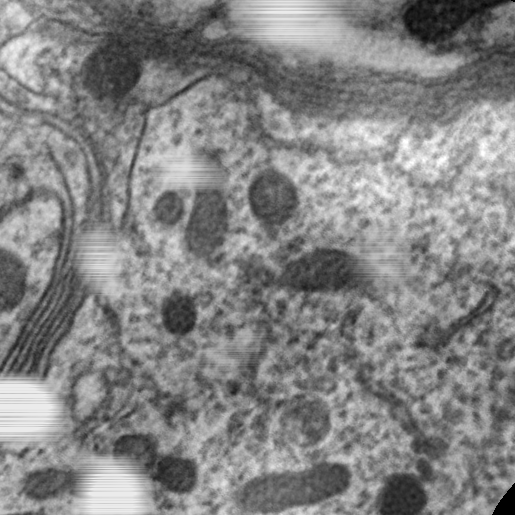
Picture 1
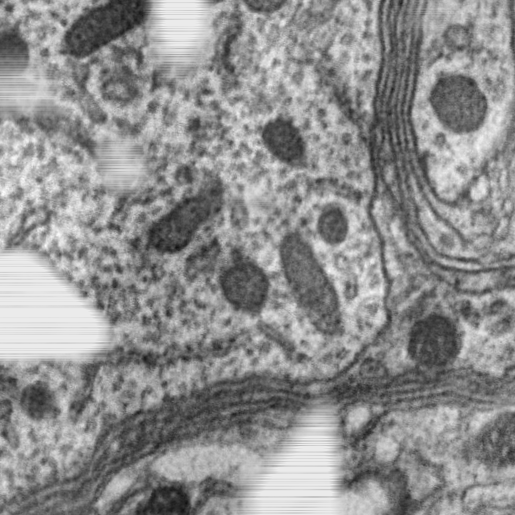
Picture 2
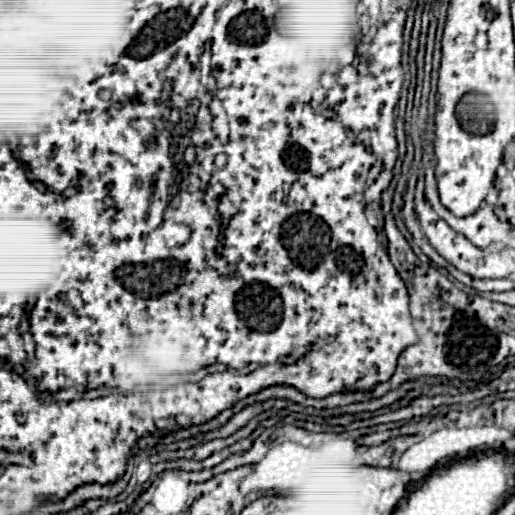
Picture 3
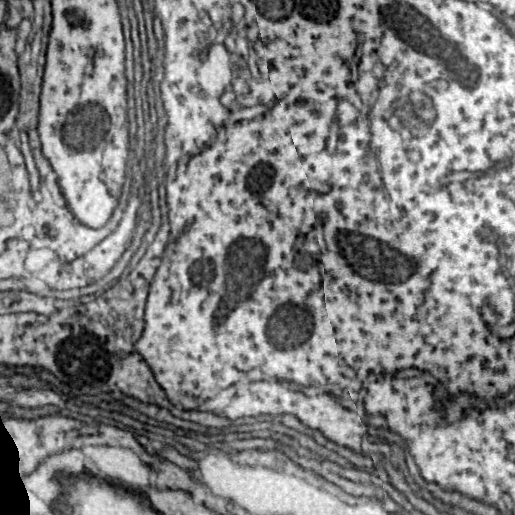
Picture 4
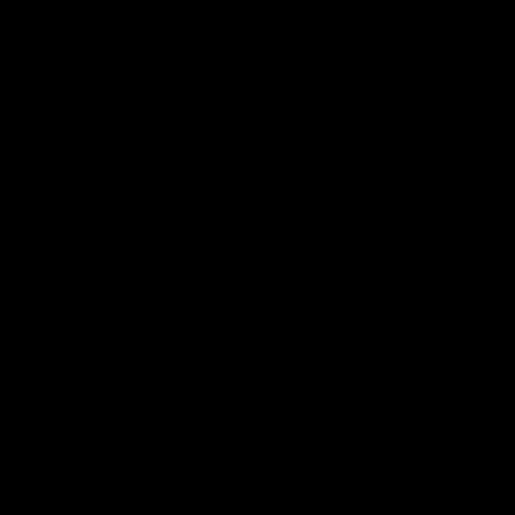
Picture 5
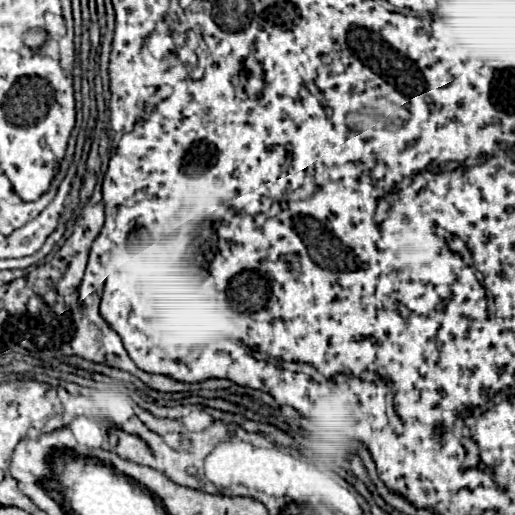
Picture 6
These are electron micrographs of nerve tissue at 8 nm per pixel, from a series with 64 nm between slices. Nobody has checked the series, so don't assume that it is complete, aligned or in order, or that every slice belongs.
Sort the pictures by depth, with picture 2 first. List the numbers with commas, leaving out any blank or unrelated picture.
2, 6, 1, 4, 3

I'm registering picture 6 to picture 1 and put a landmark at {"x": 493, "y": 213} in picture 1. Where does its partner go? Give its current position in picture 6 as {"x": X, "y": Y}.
{"x": 451, "y": 383}

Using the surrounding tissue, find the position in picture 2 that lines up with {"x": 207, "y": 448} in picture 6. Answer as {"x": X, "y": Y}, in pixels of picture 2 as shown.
{"x": 266, "y": 442}

